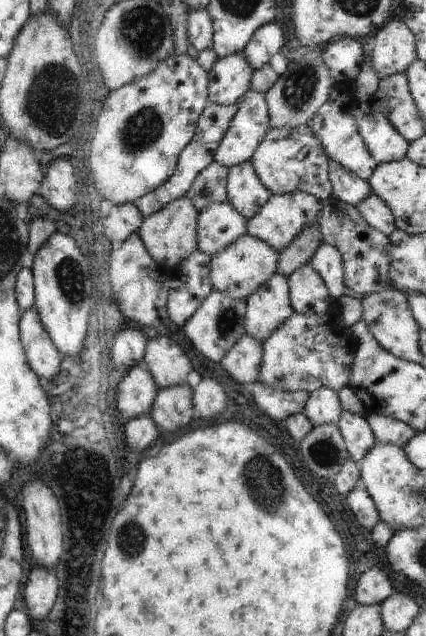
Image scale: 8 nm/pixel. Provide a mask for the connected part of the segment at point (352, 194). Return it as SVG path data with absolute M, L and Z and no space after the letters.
M329 161L329 178L331 181L332 197L344 203L355 206L372 194L369 183L351 174L338 162Z

